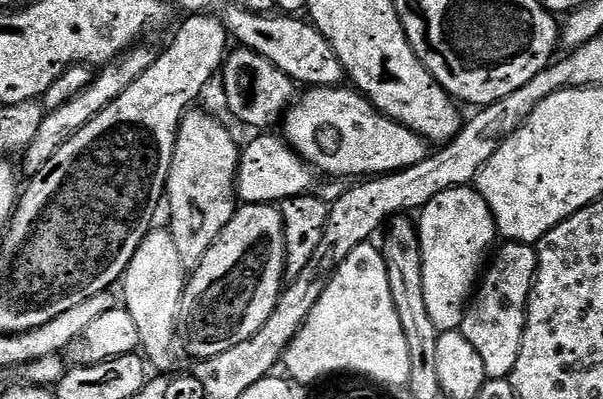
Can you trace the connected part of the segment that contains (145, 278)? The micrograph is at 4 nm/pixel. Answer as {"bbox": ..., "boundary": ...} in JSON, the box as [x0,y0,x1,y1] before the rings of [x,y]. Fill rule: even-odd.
{"bbox":[123,226,187,374],"boundary":[[[160,226],[154,227],[145,235],[123,277],[123,307],[129,311],[135,321],[135,327],[139,330],[144,359],[152,367],[154,364],[157,367],[156,371],[161,374],[168,373],[168,368],[177,360],[179,311],[186,279],[187,266],[179,258],[179,250],[175,250],[173,235]]]}

